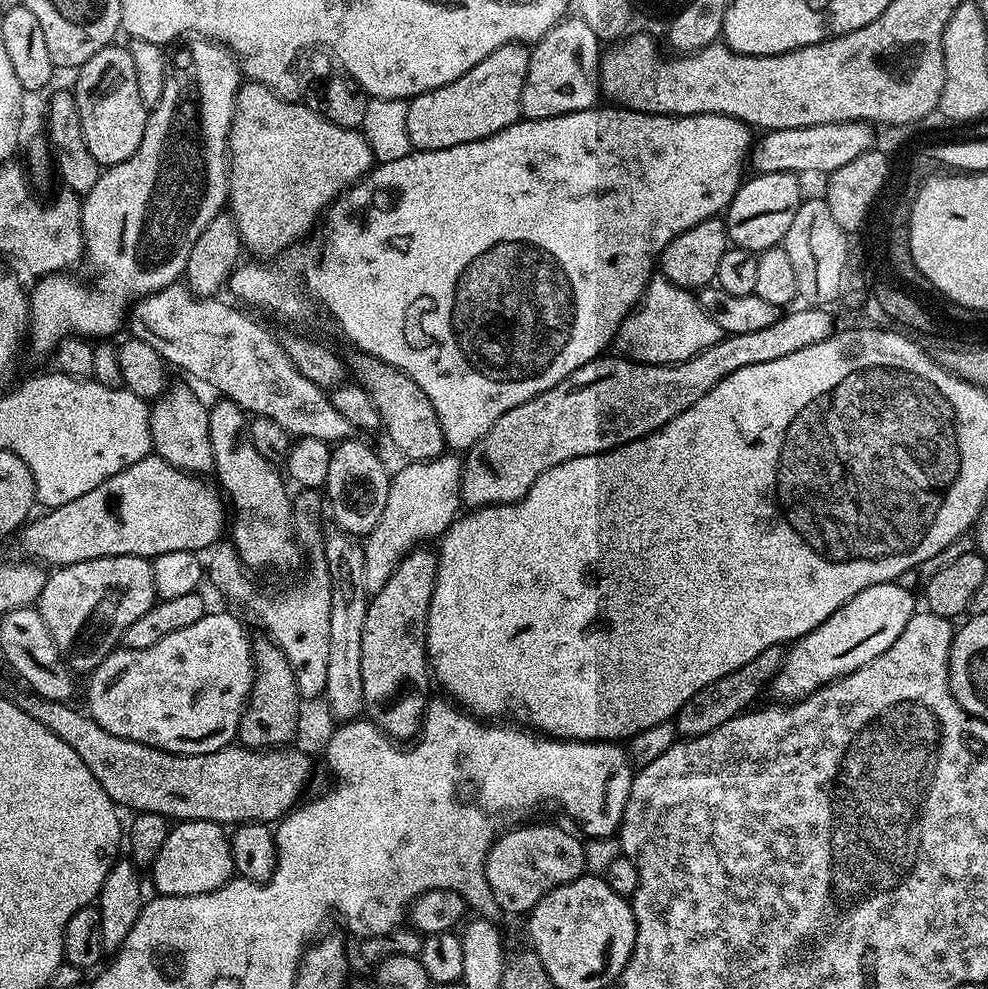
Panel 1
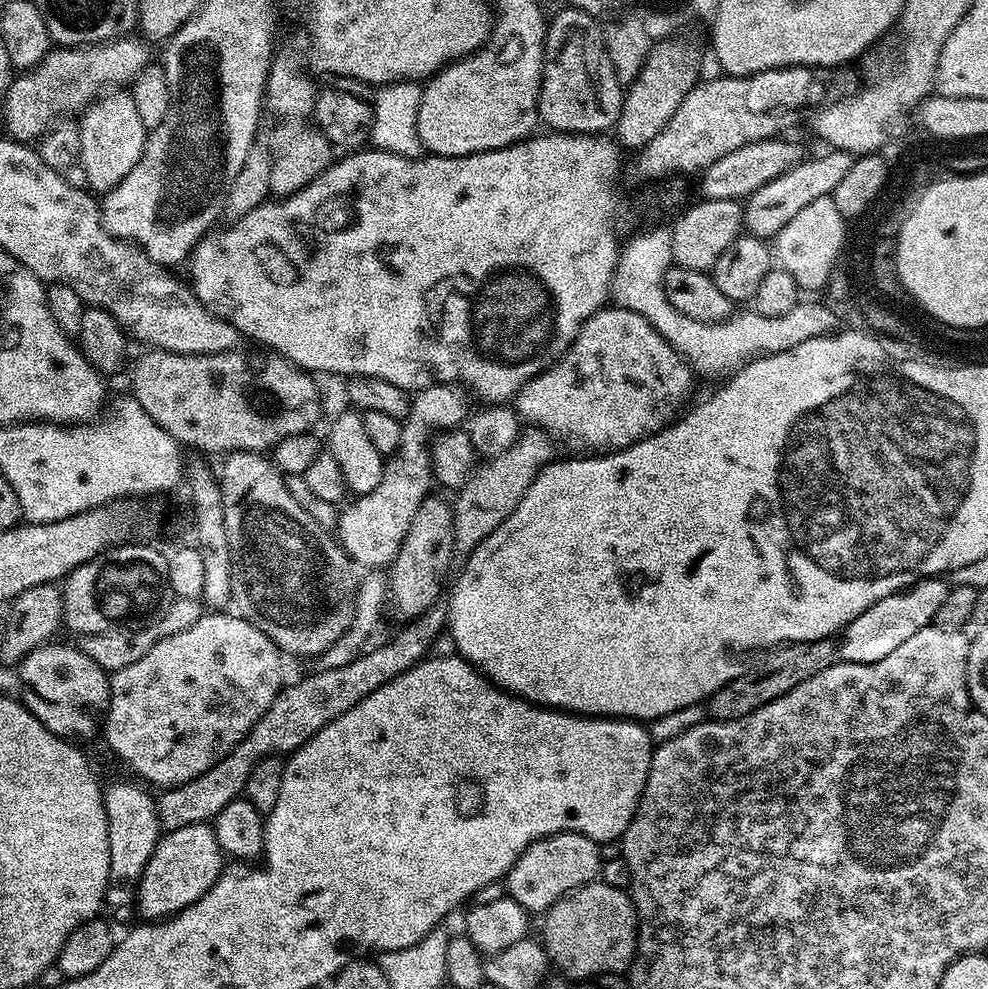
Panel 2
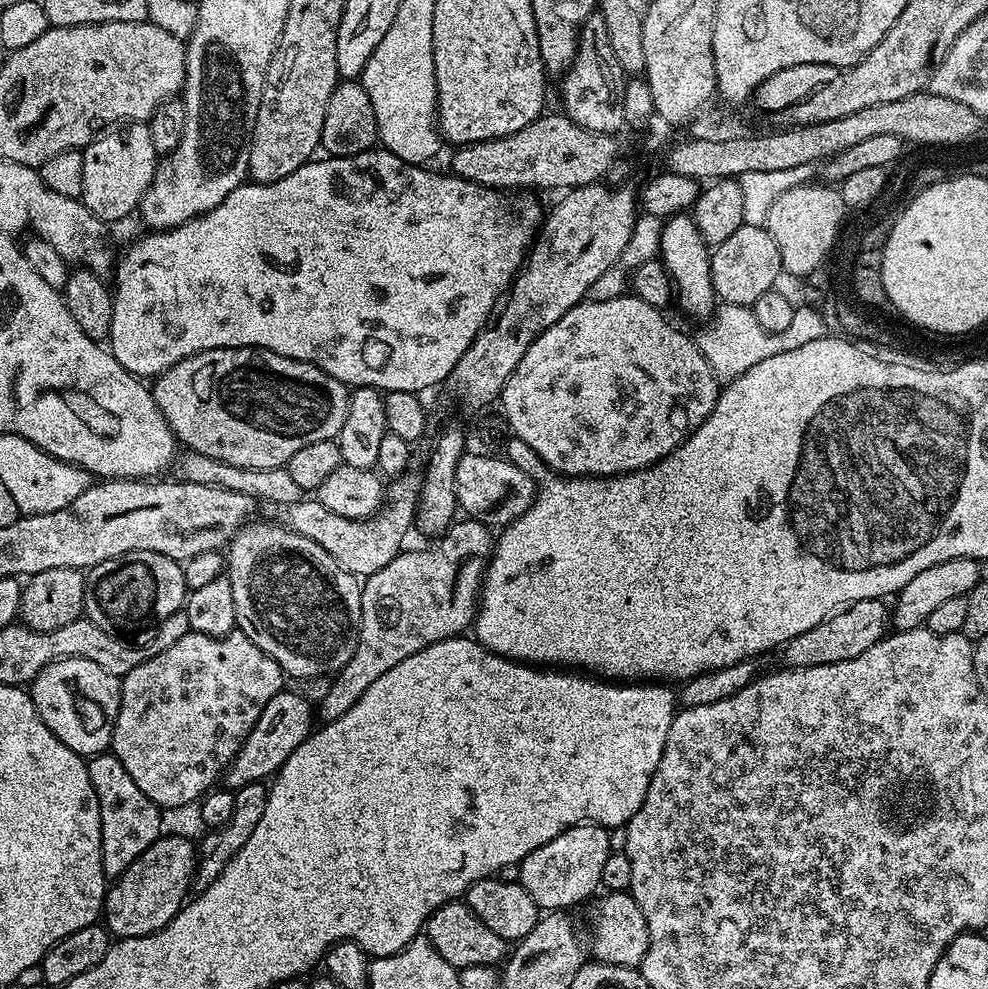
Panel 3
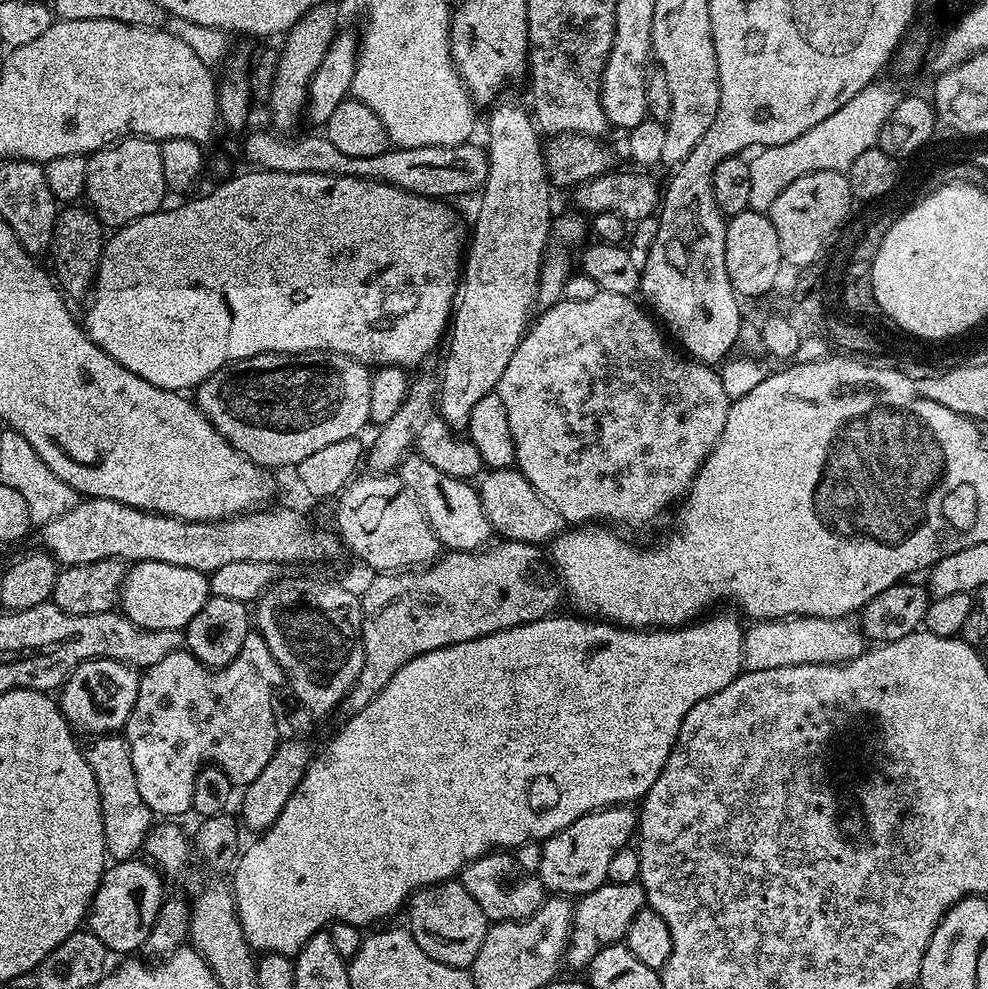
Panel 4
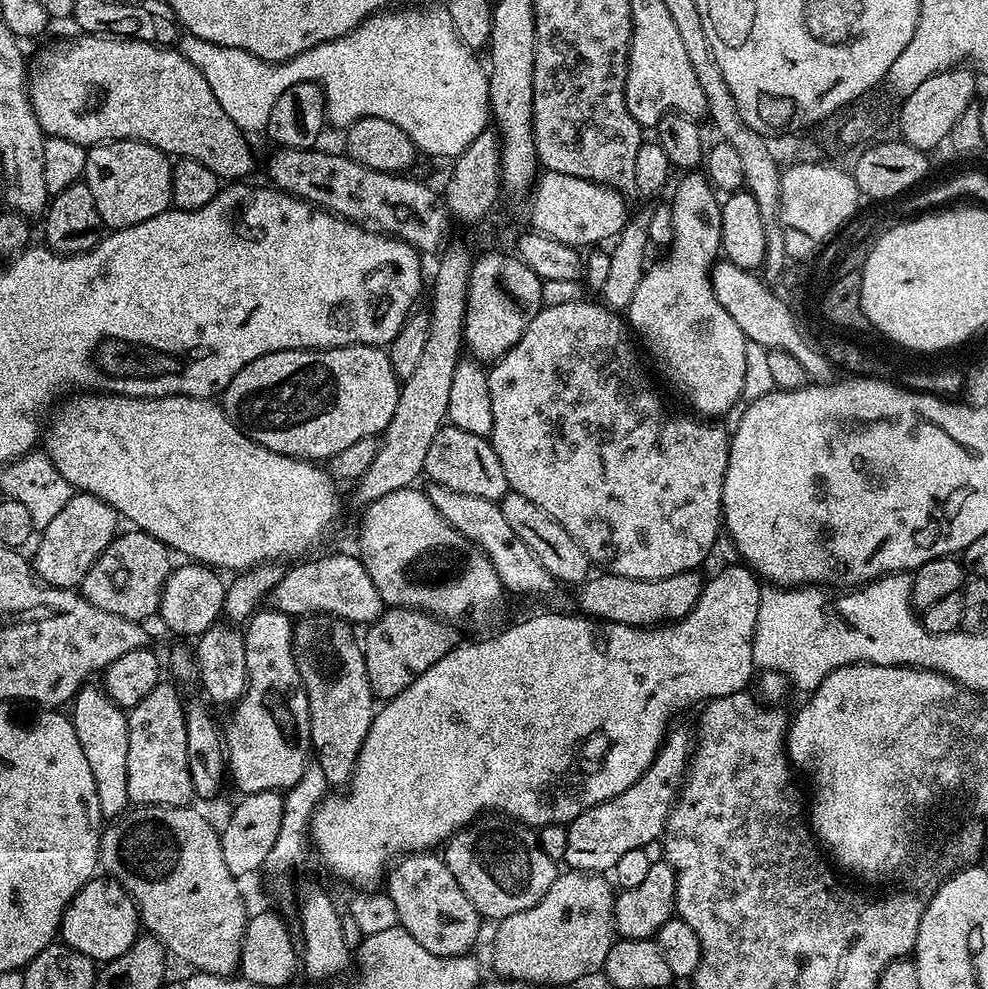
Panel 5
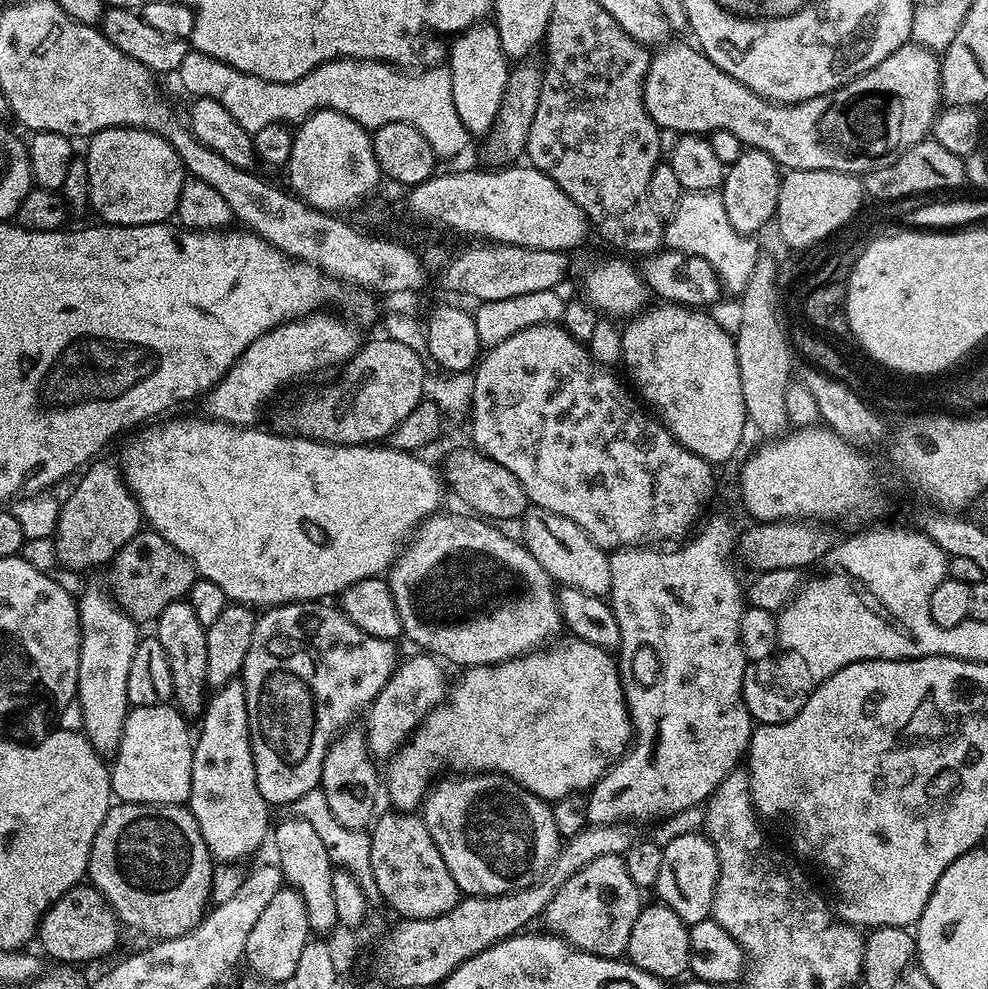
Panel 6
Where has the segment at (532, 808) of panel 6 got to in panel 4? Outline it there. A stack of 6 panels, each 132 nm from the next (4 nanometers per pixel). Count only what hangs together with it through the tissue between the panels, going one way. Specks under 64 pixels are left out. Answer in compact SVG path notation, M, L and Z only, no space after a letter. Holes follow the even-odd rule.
M493 850L486 856L471 860L458 879L470 898L474 898L478 906L482 906L482 914L486 914L492 922L527 920L539 910L546 899L546 889L539 879L531 872L522 871L515 855L504 850Z

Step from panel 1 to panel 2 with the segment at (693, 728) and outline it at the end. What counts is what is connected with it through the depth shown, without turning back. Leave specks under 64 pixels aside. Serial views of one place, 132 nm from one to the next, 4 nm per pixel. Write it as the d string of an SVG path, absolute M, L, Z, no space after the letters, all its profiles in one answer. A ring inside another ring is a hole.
M832 638L778 644L775 648L765 651L757 660L760 660L757 664L749 663L743 669L742 675L726 682L726 686L714 690L714 694L708 697L706 712L711 719L737 720L766 706L766 702L774 702L774 698L794 690L794 686L806 682L806 678L837 663L838 644Z

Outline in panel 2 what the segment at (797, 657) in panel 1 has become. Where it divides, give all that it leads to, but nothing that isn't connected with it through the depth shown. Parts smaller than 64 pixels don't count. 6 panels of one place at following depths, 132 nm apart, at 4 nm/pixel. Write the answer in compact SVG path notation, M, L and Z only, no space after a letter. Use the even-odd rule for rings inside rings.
M940 578L917 579L911 586L890 594L862 610L862 614L848 621L842 629L842 635L838 640L839 659L850 664L876 662L878 658L886 658L886 654L898 650L898 646L902 646L906 638L918 634L918 630L935 621L938 606L942 606L949 589L949 585L943 584L942 581Z

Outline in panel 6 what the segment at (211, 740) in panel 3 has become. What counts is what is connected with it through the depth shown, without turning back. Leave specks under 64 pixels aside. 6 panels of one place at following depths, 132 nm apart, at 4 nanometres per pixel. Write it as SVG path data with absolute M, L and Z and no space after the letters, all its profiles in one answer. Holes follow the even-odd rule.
M314 600L280 604L261 611L254 626L243 673L256 781L262 798L270 806L291 806L307 791L318 787L329 745L341 732L357 723L356 715L375 702L382 686L386 686L396 671L398 655L393 641L379 640L366 634L366 630L358 630L343 610L328 604L331 603ZM171 703L129 707L120 747L114 753L110 771L112 794L125 804L183 805L190 794L192 750L184 733L186 717Z

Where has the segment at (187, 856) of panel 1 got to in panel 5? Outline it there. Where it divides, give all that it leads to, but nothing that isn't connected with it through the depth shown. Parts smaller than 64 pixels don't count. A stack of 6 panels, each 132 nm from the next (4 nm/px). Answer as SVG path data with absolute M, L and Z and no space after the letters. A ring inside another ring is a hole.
M93 878L74 894L66 906L60 923L59 939L78 954L86 954L97 962L107 962L126 954L137 936L141 935L140 911L128 891L111 878Z

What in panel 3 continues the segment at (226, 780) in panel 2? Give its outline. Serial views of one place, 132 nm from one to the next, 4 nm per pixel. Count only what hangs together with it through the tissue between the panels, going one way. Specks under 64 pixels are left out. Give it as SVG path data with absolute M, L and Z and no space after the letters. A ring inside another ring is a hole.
M283 690L274 694L270 702L266 702L266 710L258 714L258 722L250 730L250 734L240 744L236 757L226 772L226 780L233 789L241 788L247 784L258 784L275 777L280 768L294 754L294 750L314 731L313 705L308 703L294 690Z

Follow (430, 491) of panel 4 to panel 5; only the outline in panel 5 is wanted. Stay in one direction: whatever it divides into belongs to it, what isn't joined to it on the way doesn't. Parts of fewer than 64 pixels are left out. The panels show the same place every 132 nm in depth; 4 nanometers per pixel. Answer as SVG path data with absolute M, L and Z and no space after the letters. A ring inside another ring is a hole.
M431 483L428 488L426 494L430 498L431 504L460 534L467 540L474 541L487 553L507 591L520 592L530 596L544 596L547 592L558 588L558 581L548 573L546 566L542 566L542 562L538 562L538 558L534 558L529 547L507 525L497 501L460 494L436 483Z

